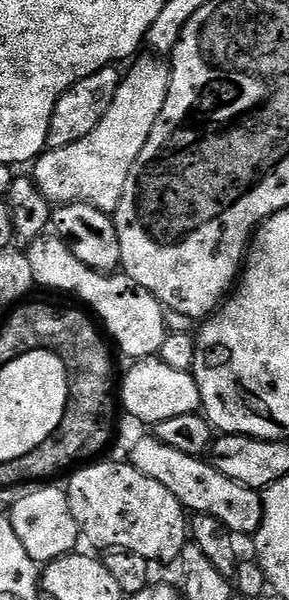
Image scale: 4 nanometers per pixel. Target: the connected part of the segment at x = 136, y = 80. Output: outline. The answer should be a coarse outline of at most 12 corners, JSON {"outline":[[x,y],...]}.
{"outline":[[133,59],[108,116],[47,149],[52,204],[117,210],[168,100],[170,67]]}

